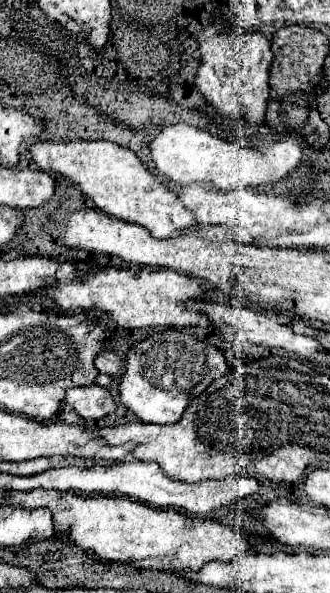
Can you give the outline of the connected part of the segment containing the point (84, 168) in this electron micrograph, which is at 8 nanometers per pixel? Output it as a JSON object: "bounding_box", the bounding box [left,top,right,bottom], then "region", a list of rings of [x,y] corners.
{"bounding_box":[28,139,198,237],"region":[[[48,139],[30,145],[28,153],[42,171],[56,173],[68,179],[72,185],[78,185],[100,211],[126,223],[142,225],[154,237],[170,237],[170,233],[184,233],[186,229],[198,227],[194,217],[182,209],[182,203],[174,197],[174,193],[162,185],[162,181],[152,175],[126,147],[108,141]]]}

